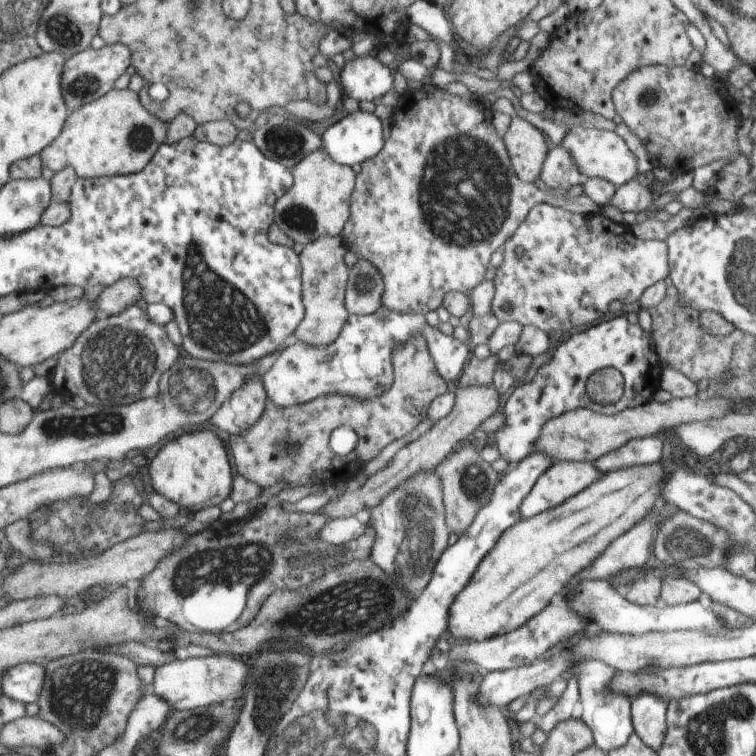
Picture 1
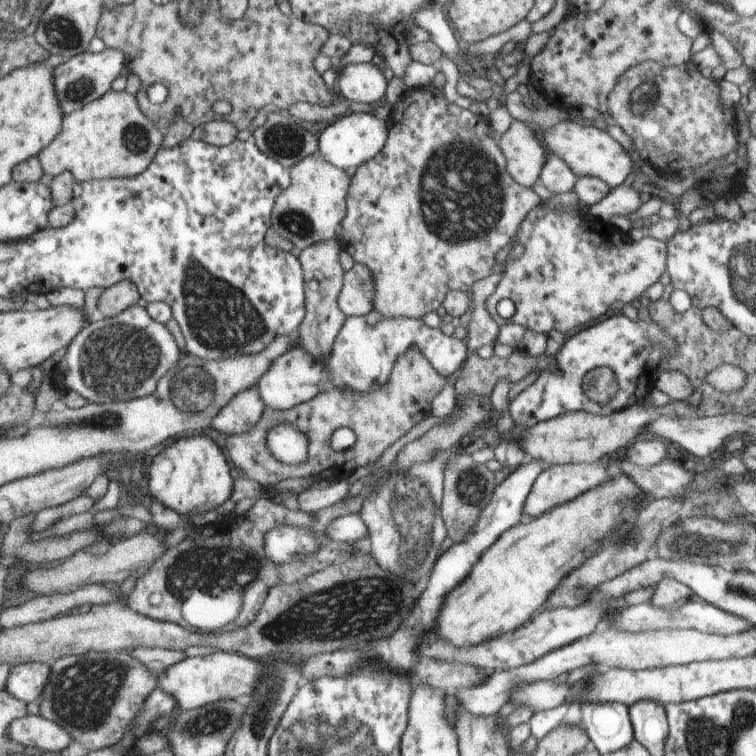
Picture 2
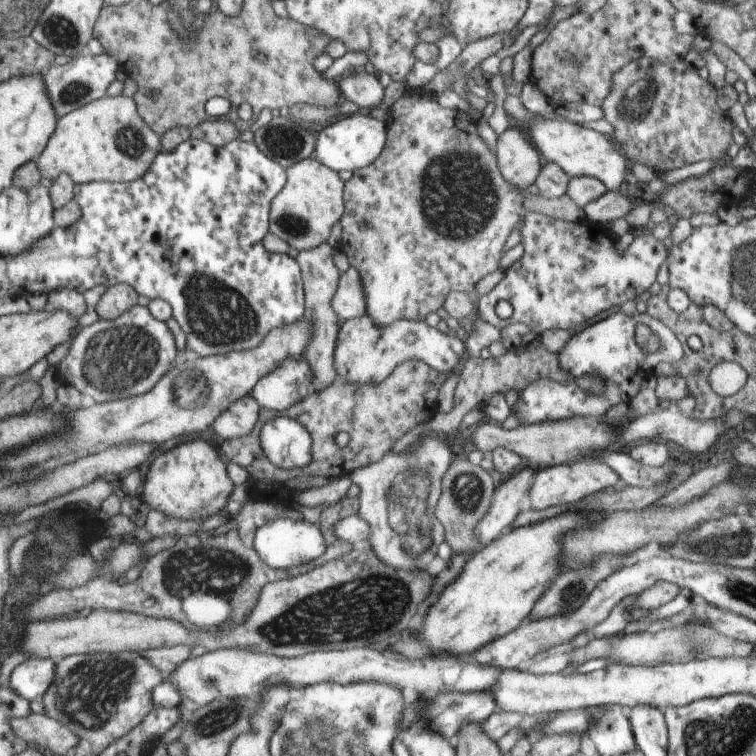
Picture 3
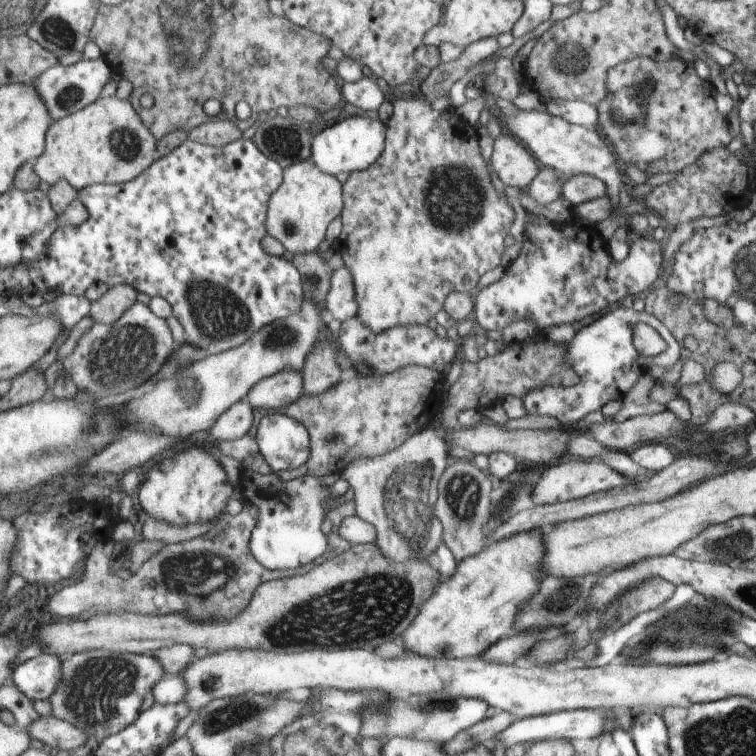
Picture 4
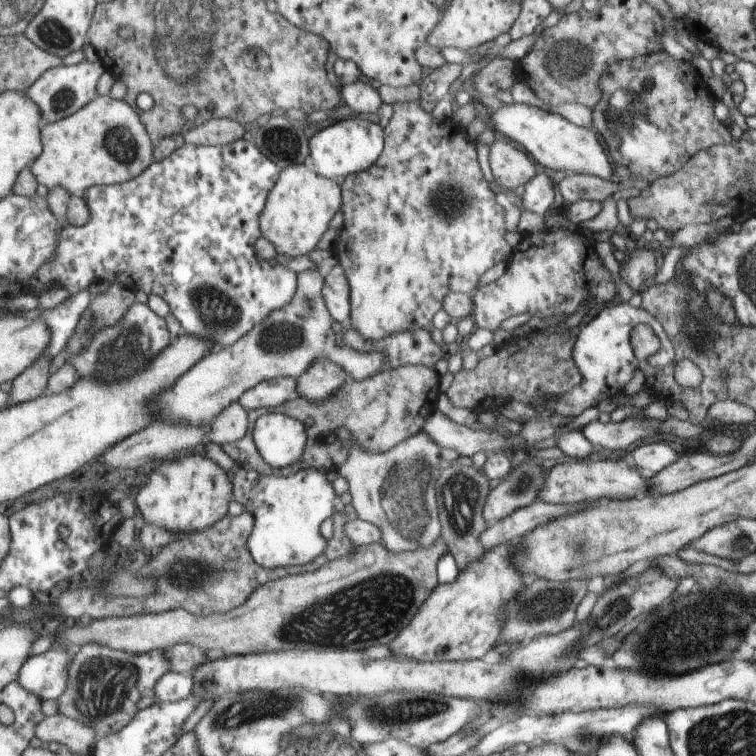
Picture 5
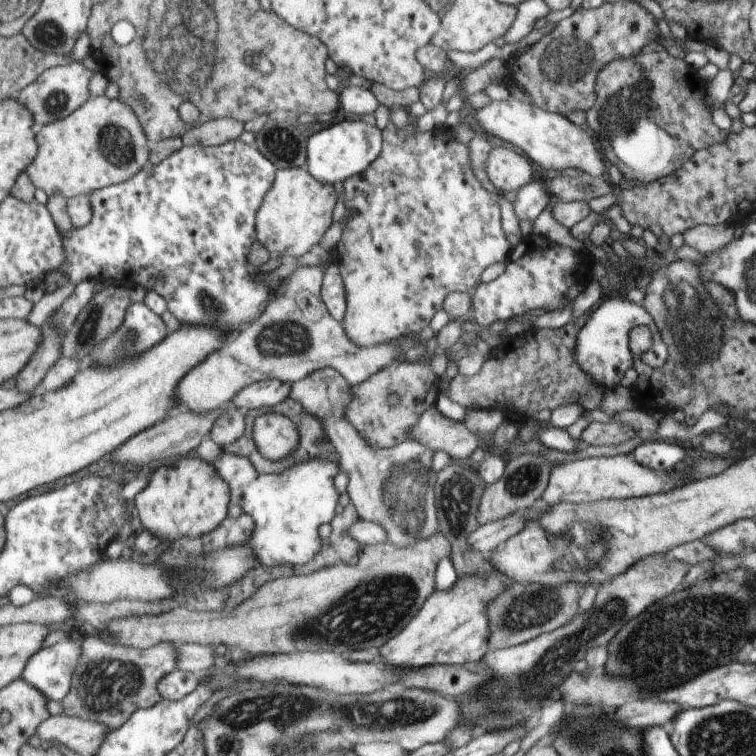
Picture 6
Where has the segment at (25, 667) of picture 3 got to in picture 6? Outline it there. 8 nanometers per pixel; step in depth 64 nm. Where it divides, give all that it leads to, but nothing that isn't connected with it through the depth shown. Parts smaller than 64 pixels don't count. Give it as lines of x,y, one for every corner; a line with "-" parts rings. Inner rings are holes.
72,633
70,636
61,639
54,646
42,649
28,662
22,677
23,680
41,691
47,699
52,701
65,700
65,696
67,696
69,690
71,690
76,669
84,654
82,646
83,641
81,636

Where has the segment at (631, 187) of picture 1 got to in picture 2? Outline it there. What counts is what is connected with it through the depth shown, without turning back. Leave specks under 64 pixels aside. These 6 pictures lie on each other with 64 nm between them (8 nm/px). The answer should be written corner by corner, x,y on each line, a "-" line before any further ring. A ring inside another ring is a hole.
623,184
623,186
609,189
607,196
603,200
599,200
597,204
589,205
588,214
608,221
613,214
624,216
635,212
641,204
639,192
633,190
631,184

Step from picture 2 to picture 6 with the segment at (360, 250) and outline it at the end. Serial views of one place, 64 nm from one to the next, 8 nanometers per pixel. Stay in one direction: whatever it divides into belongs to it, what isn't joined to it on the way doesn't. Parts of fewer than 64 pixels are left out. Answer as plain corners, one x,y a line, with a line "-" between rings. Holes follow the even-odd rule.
414,116
410,119
412,122
403,129
397,129
390,123
383,128
382,149
381,153
364,169
362,173
351,177
343,182
343,198
345,200
346,212
355,209
355,214
351,214
341,238
331,250
332,261
335,266
343,266
343,281
347,282
347,318
342,318
341,326
345,331
346,338
349,342
357,347
373,347
380,343
389,343
390,341
403,338
403,336
416,334
421,331
431,320
431,316
441,308
443,298
447,298
451,293
470,293
479,283
480,275
487,266
501,262
501,258
507,258
509,252
509,242
505,240
501,226
499,226
499,204
497,204
497,196
491,189
483,188
473,174
471,162
469,158
469,150
465,150
465,146
457,144
455,140
451,140
451,136
447,132
443,132
444,128
436,128
428,132
411,134
413,126
415,126

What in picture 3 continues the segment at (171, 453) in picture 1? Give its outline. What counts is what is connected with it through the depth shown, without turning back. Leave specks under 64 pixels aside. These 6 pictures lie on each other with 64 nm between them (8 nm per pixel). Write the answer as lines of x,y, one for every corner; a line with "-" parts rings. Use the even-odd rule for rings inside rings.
203,438
189,440
169,452
159,454
153,458
149,468
151,472
147,470
140,500
142,506
163,512
165,516
177,520
201,521
219,512
229,498
231,480
225,474
225,464

